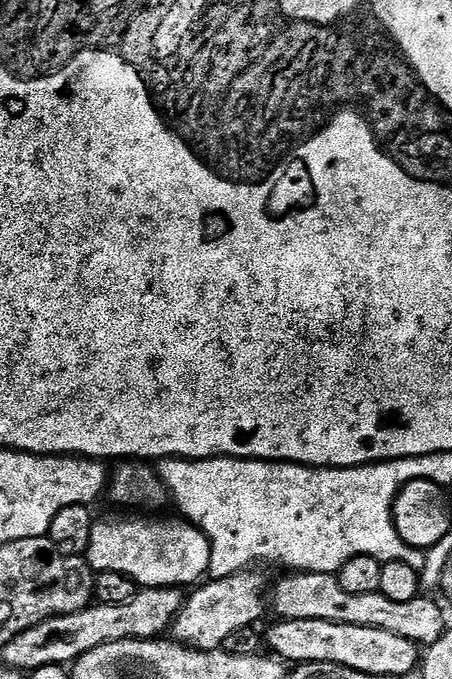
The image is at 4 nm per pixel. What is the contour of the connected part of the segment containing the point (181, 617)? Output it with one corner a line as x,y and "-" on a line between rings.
242,572
225,579
210,580
199,585
188,600
183,601
171,625
175,640
179,645
199,652
216,652
230,636
248,627
260,616
257,607
258,593
262,590
261,578
255,572

